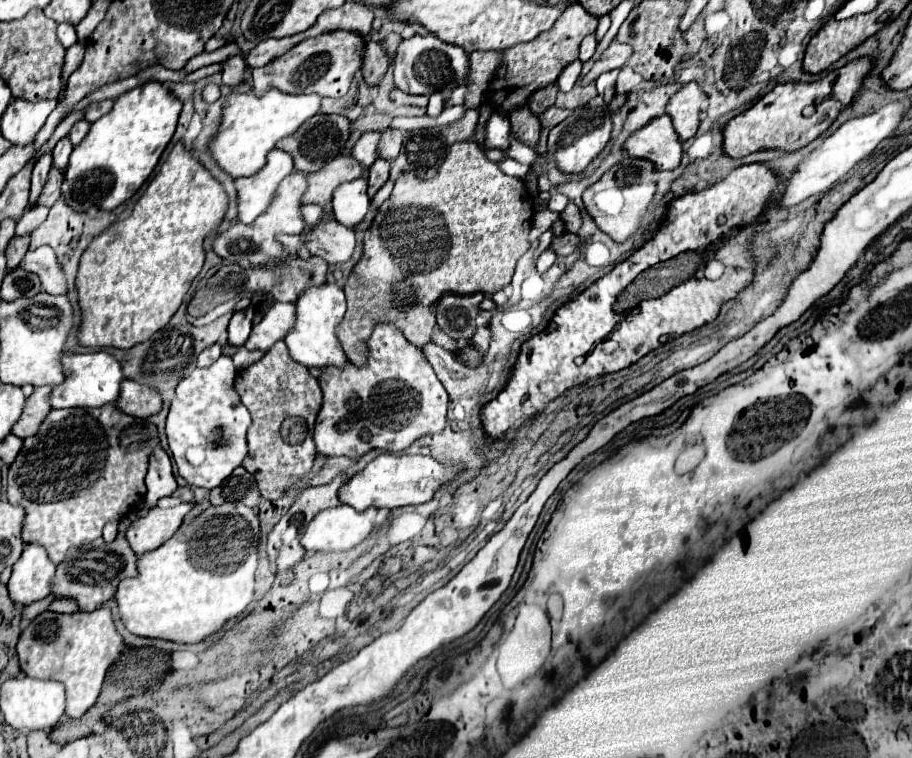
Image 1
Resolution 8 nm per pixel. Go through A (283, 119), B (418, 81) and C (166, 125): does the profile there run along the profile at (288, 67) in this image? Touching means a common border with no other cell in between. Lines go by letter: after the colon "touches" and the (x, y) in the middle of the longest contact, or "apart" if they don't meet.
A: touches (285, 92)
B: apart
C: apart

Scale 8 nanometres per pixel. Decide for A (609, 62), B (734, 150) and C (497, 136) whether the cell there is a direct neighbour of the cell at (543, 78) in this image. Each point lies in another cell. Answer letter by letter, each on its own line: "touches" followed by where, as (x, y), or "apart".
A: apart
B: apart
C: touches (499, 113)

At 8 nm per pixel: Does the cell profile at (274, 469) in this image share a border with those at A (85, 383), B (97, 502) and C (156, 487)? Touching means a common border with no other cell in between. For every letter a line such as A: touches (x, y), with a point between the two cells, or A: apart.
A: apart
B: apart
C: apart

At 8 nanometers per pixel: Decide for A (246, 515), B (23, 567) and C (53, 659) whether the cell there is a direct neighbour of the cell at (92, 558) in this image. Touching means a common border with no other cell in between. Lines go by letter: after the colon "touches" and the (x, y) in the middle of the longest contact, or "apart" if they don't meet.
A: touches (127, 577)
B: touches (51, 578)
C: touches (90, 610)

